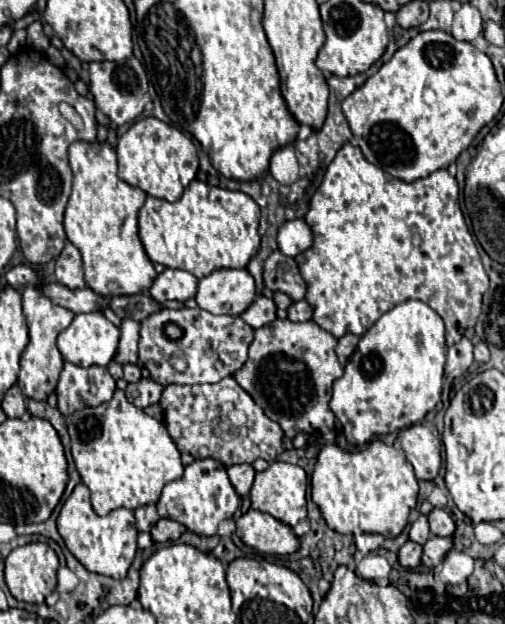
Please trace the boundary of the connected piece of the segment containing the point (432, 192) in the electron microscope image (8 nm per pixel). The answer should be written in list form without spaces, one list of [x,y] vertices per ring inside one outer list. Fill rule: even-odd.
[[[345,143],[339,151],[337,151],[337,157],[333,159],[333,163],[327,167],[327,173],[323,177],[323,183],[319,185],[317,193],[311,197],[311,205],[309,205],[309,211],[305,215],[305,221],[311,225],[313,229],[313,245],[299,253],[295,257],[297,265],[299,265],[299,271],[301,275],[305,277],[307,281],[307,295],[305,295],[305,301],[313,307],[313,321],[323,327],[325,331],[329,331],[333,337],[343,337],[345,333],[355,333],[355,335],[363,335],[383,313],[387,313],[391,307],[395,307],[397,303],[401,301],[407,301],[407,299],[419,299],[419,301],[425,301],[429,303],[445,321],[445,331],[447,331],[447,345],[453,345],[457,343],[465,329],[467,327],[473,327],[479,313],[481,313],[481,299],[489,287],[489,277],[483,269],[483,263],[481,263],[481,257],[477,253],[477,245],[469,233],[469,227],[463,219],[463,213],[459,209],[459,185],[455,181],[455,177],[451,177],[445,169],[439,169],[435,173],[431,173],[429,177],[425,179],[417,179],[413,183],[405,183],[405,181],[399,181],[399,179],[393,179],[389,177],[383,169],[375,167],[373,163],[369,163],[361,149],[351,145],[351,143]],[[415,237],[421,237],[421,243],[415,245]]]

